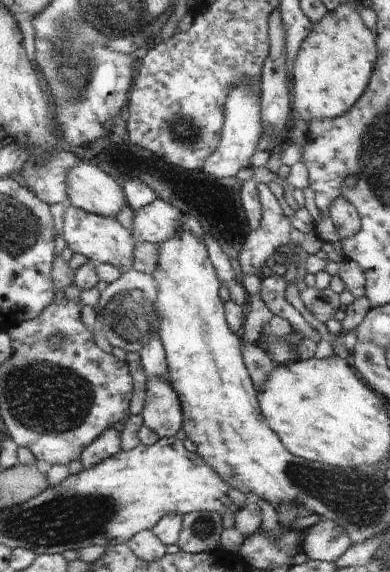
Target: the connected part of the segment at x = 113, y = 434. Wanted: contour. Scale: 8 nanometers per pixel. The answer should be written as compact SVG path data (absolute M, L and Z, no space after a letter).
M109 428L94 443L87 446L80 457L84 469L89 469L103 463L103 461L122 452L122 439L120 432Z

